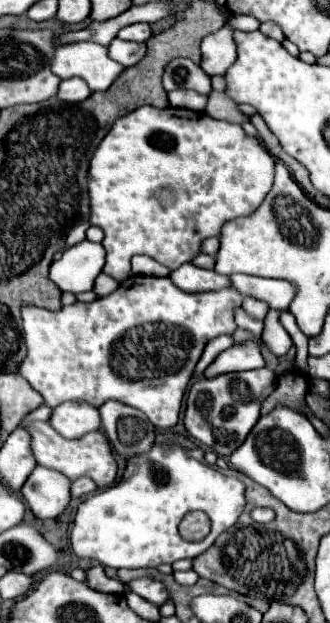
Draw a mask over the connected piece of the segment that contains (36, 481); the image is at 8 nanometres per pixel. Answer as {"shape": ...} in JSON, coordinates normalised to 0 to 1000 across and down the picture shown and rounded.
{"shape":[[[115,746],[67,778],[61,795],[85,807],[103,830],[164,833],[212,804],[212,772],[182,759]]]}

